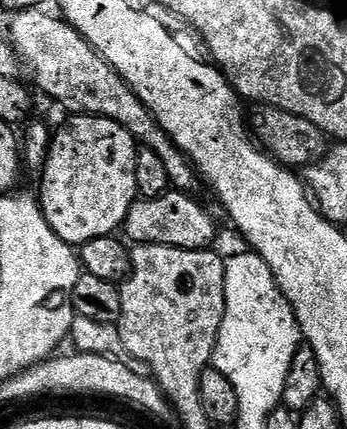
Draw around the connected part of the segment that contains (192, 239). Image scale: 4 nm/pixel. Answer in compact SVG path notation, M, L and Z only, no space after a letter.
M168 191L159 197L135 200L124 222L125 236L139 245L167 245L181 249L211 248L215 244L213 241L218 229L209 211L190 196L194 195L186 191Z

